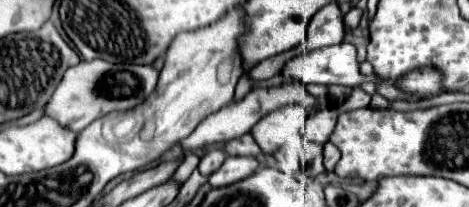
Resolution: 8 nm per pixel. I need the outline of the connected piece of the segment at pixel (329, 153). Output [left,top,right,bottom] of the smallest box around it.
[324,142,340,172]

